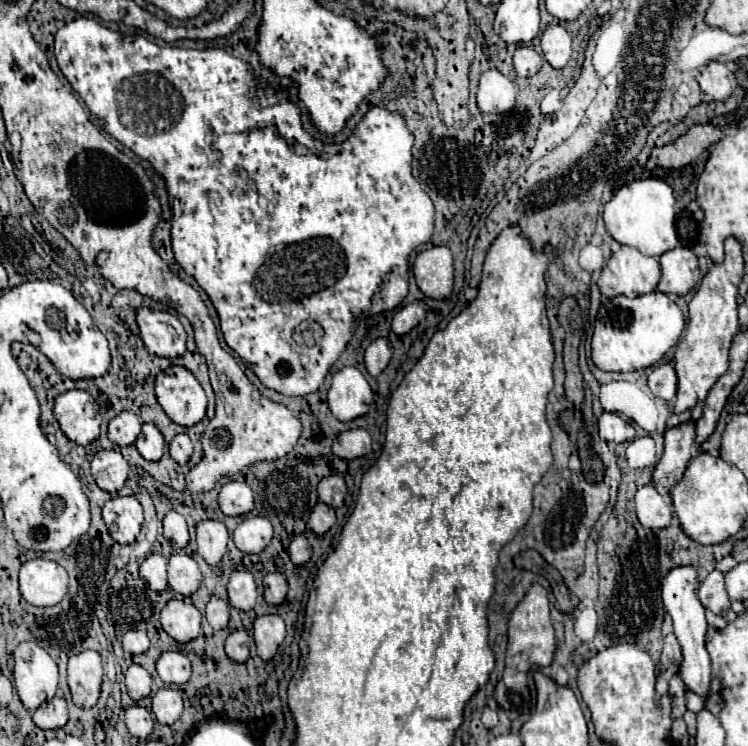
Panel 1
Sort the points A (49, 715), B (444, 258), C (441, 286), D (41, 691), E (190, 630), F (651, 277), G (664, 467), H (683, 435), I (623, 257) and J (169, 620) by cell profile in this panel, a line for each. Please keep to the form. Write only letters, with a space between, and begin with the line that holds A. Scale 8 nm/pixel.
A
B C
D
E J
F I
G H

